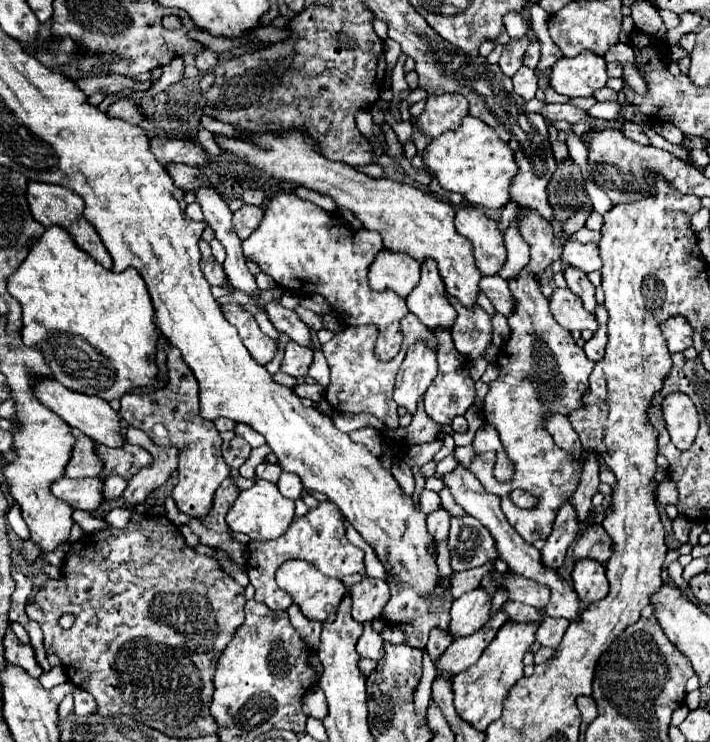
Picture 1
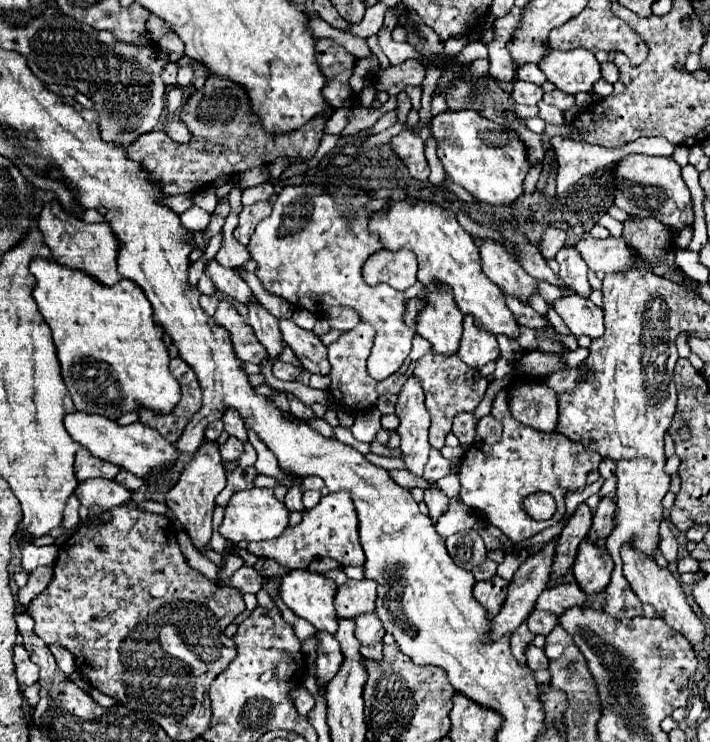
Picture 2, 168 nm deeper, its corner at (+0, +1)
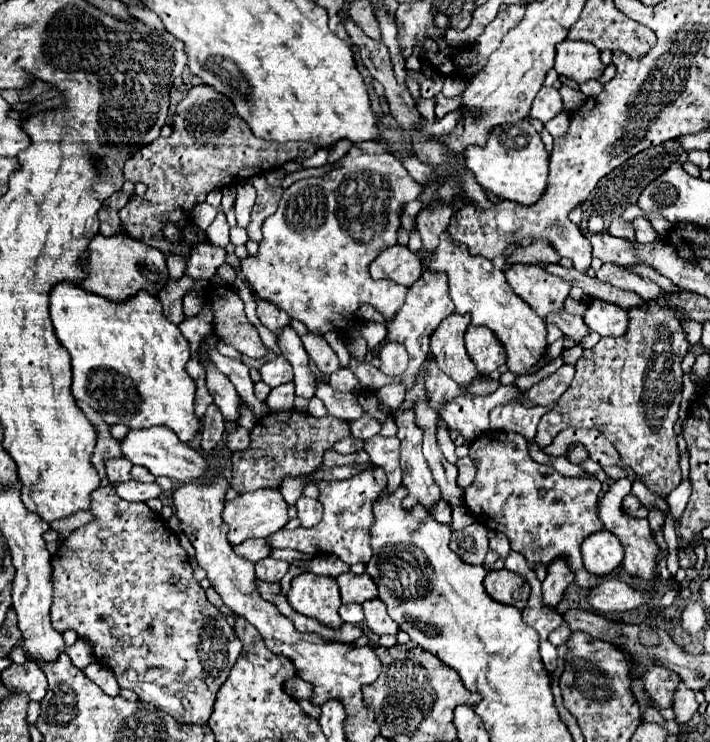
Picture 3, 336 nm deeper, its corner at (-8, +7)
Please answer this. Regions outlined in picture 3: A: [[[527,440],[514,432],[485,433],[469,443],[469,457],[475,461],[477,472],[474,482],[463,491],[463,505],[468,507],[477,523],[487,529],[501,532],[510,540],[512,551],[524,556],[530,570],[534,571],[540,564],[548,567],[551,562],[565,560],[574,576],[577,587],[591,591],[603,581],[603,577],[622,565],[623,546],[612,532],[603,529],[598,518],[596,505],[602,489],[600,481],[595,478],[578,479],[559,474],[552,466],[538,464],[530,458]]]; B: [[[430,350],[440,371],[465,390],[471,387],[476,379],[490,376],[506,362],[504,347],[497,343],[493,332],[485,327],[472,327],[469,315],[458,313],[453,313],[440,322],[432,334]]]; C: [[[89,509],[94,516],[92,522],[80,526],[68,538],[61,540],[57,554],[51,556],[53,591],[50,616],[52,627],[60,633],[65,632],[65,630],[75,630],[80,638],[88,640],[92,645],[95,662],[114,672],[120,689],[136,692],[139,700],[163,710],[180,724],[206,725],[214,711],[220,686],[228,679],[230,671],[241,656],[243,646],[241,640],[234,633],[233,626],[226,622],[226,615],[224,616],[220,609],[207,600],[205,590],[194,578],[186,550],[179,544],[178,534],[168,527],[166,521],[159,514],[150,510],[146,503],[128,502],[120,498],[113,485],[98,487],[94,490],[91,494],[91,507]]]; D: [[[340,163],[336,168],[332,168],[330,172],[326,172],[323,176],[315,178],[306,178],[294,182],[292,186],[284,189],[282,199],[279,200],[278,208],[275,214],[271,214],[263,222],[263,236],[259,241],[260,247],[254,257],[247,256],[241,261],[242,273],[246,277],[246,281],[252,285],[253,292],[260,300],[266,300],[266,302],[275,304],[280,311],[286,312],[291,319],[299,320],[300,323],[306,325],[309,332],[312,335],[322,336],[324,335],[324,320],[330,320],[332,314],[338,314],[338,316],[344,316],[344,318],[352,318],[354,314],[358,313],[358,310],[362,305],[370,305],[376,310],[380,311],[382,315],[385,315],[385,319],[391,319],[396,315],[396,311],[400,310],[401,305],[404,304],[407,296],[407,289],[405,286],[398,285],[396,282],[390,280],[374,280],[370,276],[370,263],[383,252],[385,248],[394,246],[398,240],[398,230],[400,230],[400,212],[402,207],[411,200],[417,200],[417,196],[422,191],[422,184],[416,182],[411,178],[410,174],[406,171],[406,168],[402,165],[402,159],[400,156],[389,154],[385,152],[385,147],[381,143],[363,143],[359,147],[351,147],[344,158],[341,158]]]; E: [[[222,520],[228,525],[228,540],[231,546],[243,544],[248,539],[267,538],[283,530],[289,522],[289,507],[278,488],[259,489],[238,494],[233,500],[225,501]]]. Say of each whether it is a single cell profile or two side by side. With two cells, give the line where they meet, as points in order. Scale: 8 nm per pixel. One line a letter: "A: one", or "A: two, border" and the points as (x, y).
A: two, border (603, 529), (594, 531), (580, 544), (583, 565), (589, 571), (602, 577)
B: two, border (471, 325), (464, 334), (464, 347), (481, 376)
C: one
D: one
E: one

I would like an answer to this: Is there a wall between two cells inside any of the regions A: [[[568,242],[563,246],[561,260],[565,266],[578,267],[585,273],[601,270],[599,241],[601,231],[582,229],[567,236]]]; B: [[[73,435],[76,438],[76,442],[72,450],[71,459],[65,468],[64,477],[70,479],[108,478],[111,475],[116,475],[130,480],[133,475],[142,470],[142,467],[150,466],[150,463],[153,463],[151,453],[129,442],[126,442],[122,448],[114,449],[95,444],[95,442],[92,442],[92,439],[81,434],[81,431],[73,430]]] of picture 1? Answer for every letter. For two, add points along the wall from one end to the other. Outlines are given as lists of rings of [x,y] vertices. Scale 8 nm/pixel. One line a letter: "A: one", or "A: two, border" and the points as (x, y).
A: two, border (568, 240), (594, 242), (597, 244)
B: two, border (95, 444), (95, 451), (103, 465), (100, 471), (101, 477)

